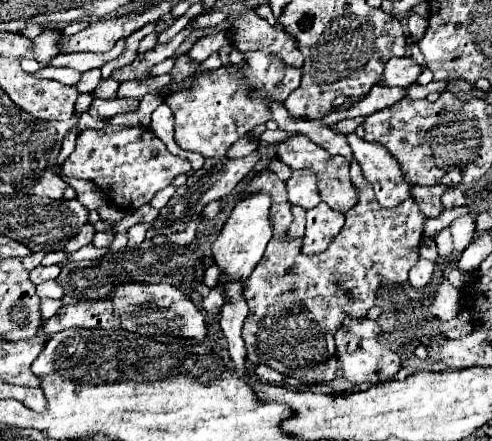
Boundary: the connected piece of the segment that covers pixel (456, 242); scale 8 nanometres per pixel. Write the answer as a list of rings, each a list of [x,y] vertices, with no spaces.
[[[461,216],[457,218],[451,226],[451,240],[453,240],[453,256],[459,258],[461,252],[471,244],[473,234],[475,234],[475,220],[471,216]]]

